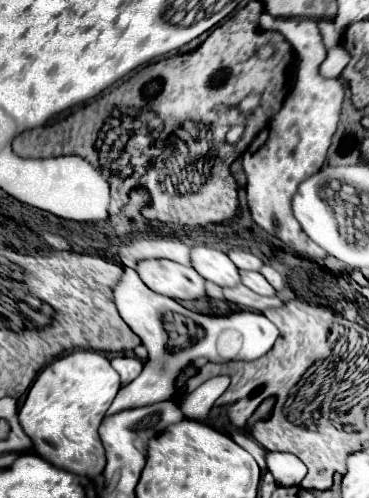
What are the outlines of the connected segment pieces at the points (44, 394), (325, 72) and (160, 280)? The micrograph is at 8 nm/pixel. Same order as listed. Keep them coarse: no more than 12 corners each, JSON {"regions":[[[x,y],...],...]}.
{"regions":[[[94,350],[40,370],[18,408],[34,452],[94,478],[120,376]],[[338,44],[320,66],[324,78],[338,78],[350,62]],[[140,260],[134,268],[154,292],[204,298],[206,280],[190,266]]]}

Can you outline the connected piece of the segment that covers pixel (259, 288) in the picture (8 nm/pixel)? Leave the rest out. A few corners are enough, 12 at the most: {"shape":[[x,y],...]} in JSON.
{"shape":[[242,272],[242,284],[256,294],[274,296],[274,288],[258,272]]}

